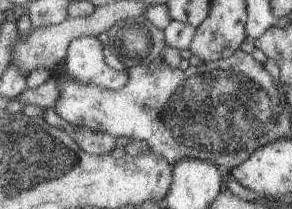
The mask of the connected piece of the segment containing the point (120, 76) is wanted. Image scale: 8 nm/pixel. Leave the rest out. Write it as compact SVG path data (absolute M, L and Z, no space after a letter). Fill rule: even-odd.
M80 36L71 40L64 66L71 80L77 80L78 84L93 84L110 91L125 87L131 78L128 70L111 67L103 40L94 36Z

